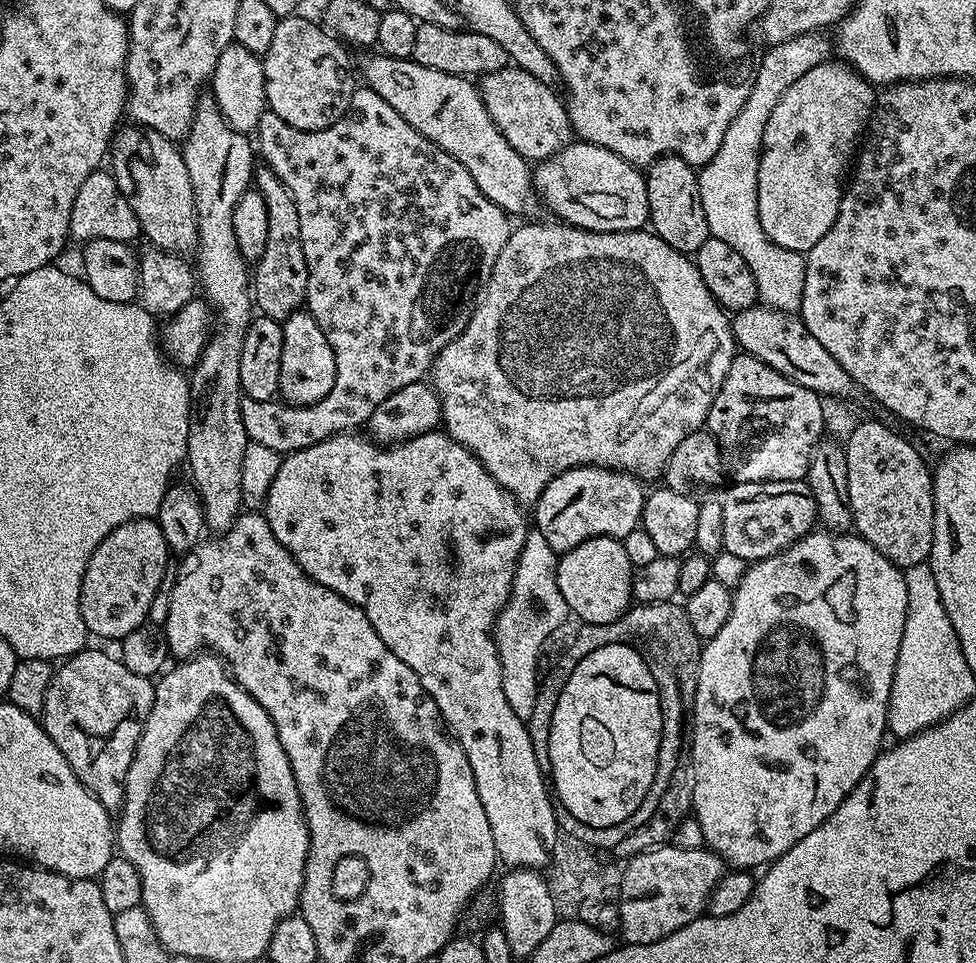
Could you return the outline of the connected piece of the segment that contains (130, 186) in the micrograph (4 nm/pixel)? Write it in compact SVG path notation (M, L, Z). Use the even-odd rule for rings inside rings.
M132 126L115 133L110 140L111 179L118 190L126 198L126 202L136 211L140 219L143 235L149 236L155 247L163 248L166 252L179 253L180 248L191 249L196 244L196 203L190 186L190 176L186 170L184 153L176 148L169 137L158 134L154 129L145 126Z

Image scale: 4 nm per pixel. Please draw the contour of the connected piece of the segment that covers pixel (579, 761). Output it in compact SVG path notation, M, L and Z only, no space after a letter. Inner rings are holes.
M607 642L601 648L584 652L582 662L574 666L574 674L566 682L562 694L558 698L558 706L554 706L554 718L550 726L550 766L552 767L551 783L556 788L556 797L560 800L560 808L568 811L580 824L588 828L612 828L615 824L624 824L644 804L652 783L656 780L656 767L661 763L658 758L660 735L662 734L662 710L660 709L660 691L654 682L654 674L646 666L639 652L627 642Z

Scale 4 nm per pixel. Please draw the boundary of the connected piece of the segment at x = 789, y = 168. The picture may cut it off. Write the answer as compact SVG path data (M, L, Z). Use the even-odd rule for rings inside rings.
M829 58L806 70L806 74L802 74L786 90L786 94L780 96L778 106L774 106L762 134L756 191L762 230L766 230L766 234L778 242L778 246L806 254L820 241L822 234L834 226L840 213L840 199L846 191L844 167L848 164L848 155L857 151L856 139L860 131L862 136L869 127L877 95L877 89L851 63L839 64L835 58Z

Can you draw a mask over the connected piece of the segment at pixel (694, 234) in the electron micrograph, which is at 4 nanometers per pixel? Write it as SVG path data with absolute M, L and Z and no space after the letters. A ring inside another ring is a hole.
M664 158L651 165L647 171L648 219L651 231L662 238L674 250L695 254L709 238L706 226L706 210L702 210L700 177L697 169L679 158Z

